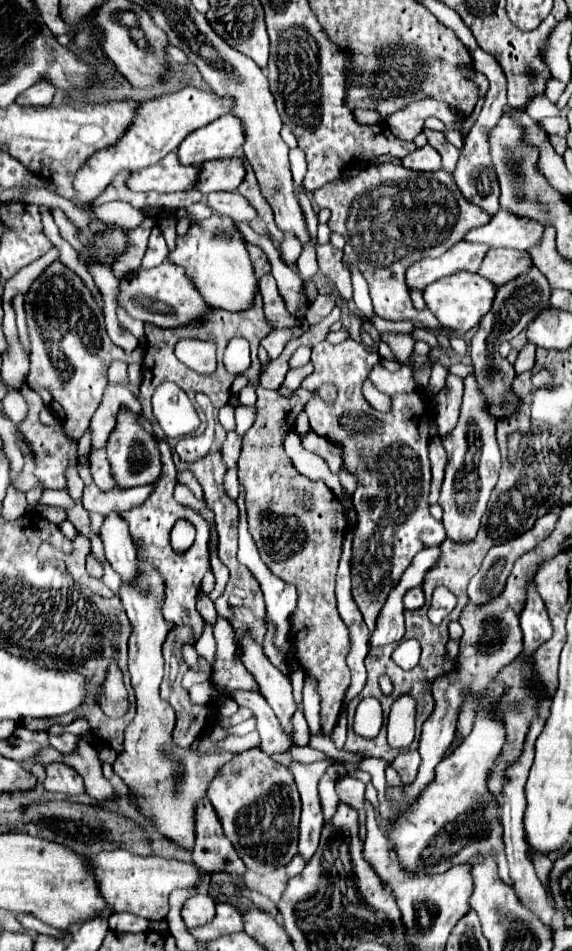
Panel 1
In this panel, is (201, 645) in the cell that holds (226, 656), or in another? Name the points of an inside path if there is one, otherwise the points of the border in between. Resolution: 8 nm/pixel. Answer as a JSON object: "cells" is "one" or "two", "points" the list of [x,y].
{"cells":"two","points":[[212,667],[214,667],[214,664],[216,663],[217,652],[216,639],[213,635],[213,627]]}

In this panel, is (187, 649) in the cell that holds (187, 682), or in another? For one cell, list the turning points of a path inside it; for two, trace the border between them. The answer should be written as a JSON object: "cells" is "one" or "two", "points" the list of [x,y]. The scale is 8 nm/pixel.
{"cells":"two","points":[[190,670],[193,670],[196,673],[198,673],[201,670],[199,665],[200,656]]}

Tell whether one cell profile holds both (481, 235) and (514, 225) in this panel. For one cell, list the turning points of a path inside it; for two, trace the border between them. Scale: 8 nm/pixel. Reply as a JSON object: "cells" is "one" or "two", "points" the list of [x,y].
{"cells":"one","points":[[499,235]]}

